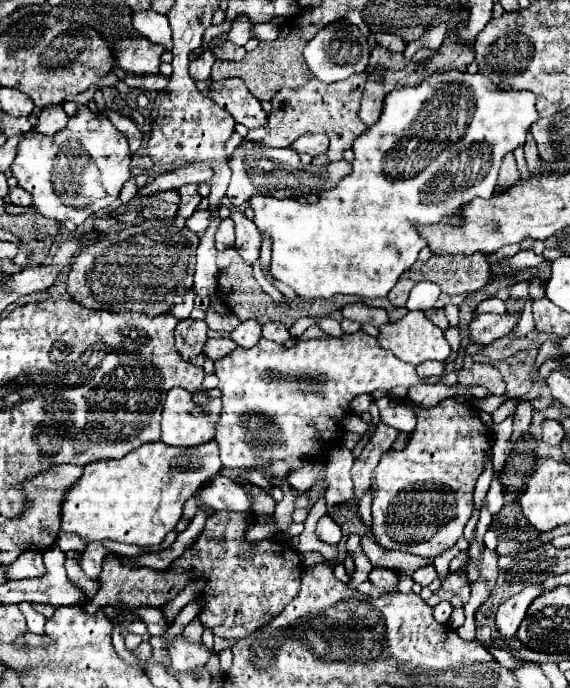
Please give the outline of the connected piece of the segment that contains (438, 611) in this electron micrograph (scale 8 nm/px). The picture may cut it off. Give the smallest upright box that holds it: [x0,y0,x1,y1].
[433,602,451,624]

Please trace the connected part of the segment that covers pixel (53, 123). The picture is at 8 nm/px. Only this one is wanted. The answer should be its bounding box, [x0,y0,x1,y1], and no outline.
[37,106,69,134]

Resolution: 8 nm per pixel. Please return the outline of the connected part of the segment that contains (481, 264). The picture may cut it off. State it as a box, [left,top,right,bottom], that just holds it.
[389,252,491,306]

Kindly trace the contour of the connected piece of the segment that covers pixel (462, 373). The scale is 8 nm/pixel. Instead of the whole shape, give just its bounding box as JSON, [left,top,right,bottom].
[457,362,505,396]

